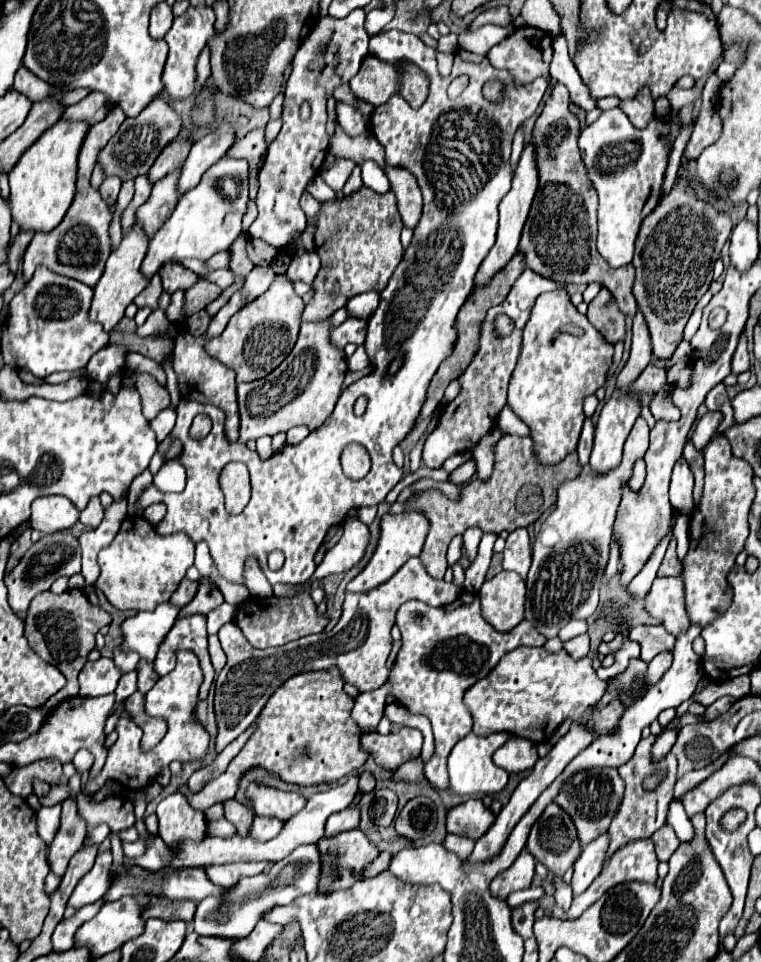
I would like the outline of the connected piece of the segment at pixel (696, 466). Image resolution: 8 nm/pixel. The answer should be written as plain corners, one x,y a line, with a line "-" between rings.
691,440
685,444
682,455
694,475
695,485
693,489
693,499
695,499
695,505
699,505
699,501
701,501
701,491
703,491
704,485
704,457
702,452
697,451
695,447
693,447

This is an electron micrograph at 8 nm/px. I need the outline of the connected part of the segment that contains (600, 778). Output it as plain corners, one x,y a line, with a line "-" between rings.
593,767
577,771
569,781
565,781
565,785
561,787
553,801
559,807
563,807
563,811
573,819
579,841
585,845
587,841
593,841
595,837
609,829
611,819
619,809
619,799
623,799
623,779
619,777
617,769

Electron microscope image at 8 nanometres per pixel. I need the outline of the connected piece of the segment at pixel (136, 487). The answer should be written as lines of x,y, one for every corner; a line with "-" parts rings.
145,469
143,473
139,473
139,475
133,479
133,483
131,483
131,487
129,487
129,513
131,513
131,515
143,515
141,511
135,509
135,499
137,499
137,495
139,495
139,491
151,483
151,479
153,479
153,475
151,475
149,469

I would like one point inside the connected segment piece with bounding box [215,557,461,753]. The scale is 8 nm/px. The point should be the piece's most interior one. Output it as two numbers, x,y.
360,643

